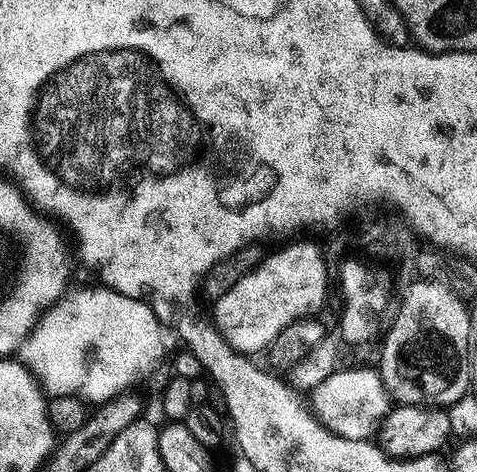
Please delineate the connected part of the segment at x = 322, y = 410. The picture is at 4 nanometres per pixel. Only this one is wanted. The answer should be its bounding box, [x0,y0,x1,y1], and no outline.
[309,366,393,440]

